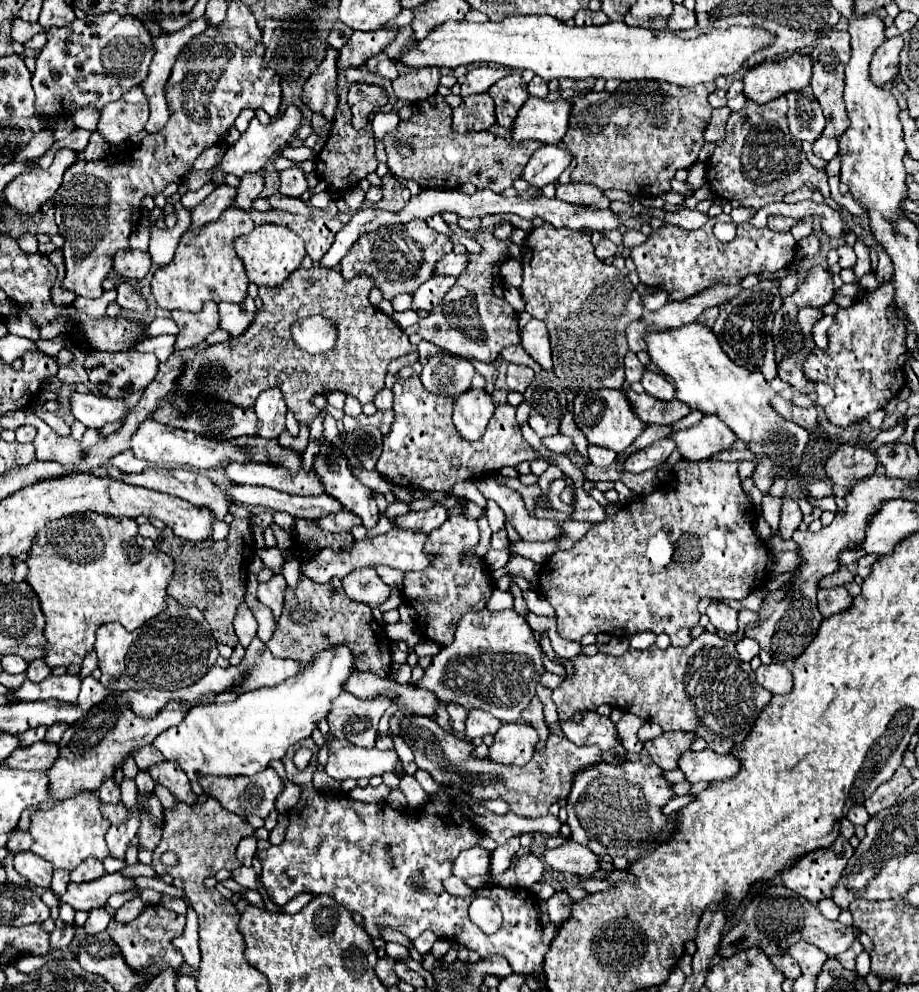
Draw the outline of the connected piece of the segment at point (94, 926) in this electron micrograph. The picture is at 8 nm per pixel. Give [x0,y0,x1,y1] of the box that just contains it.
[84,908,110,934]

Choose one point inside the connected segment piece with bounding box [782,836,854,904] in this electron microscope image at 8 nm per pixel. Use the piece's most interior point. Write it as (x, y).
(814, 877)

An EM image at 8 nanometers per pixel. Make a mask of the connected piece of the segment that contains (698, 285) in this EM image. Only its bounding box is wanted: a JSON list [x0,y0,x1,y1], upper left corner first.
[632,214,796,302]

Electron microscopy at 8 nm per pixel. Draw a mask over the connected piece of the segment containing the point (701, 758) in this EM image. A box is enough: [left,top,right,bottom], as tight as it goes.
[678,748,738,782]

